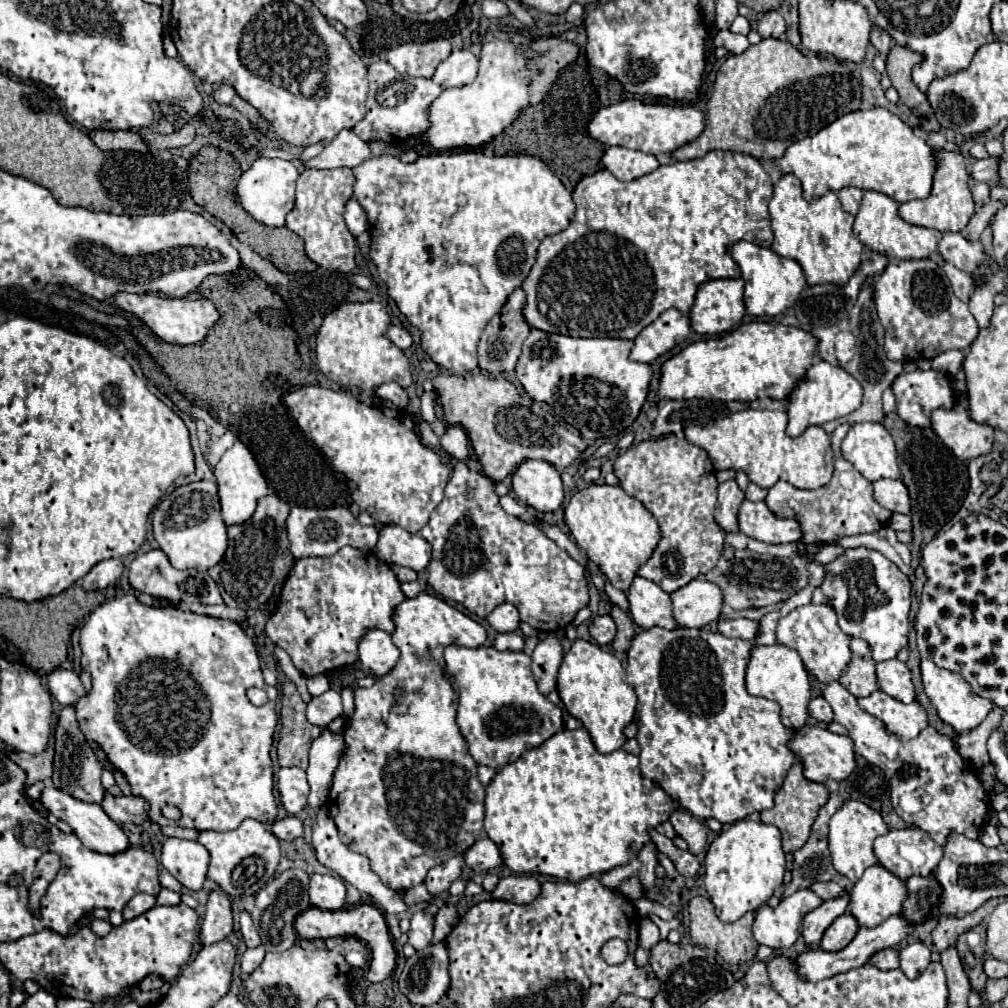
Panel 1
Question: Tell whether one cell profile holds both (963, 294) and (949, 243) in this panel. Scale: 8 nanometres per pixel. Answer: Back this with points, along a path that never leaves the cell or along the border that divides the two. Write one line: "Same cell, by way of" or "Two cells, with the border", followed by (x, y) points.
Two cells, with the border (942, 262), (949, 262), (950, 264), (953, 264), (956, 268), (959, 268), (960, 270), (967, 272), (967, 275), (975, 276)

